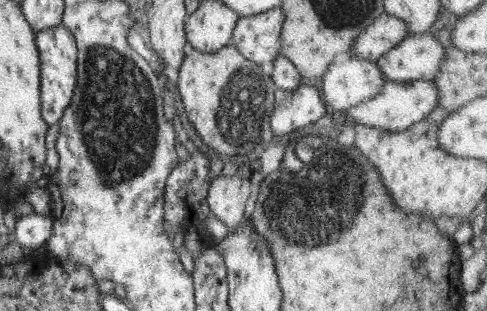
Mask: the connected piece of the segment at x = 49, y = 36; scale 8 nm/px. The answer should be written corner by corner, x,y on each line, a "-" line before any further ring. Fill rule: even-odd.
64,25
35,33
40,60
40,110
48,126
58,124
64,110
74,96
77,75
78,50
73,32

